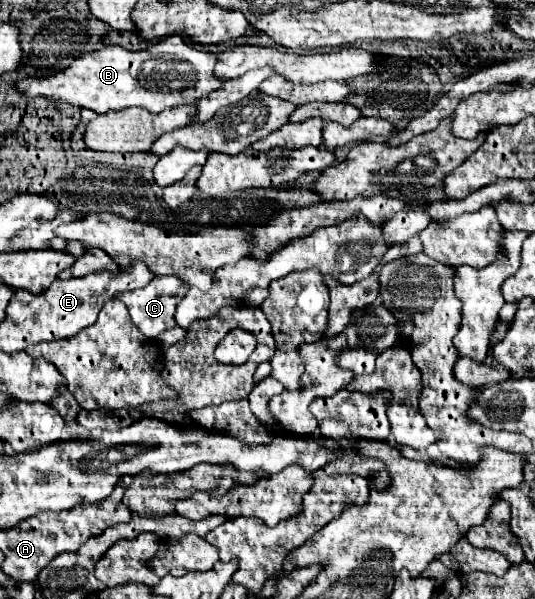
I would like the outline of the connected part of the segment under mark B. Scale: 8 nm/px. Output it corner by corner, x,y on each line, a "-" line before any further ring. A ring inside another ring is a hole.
105,47
101,51
83,53
79,59
75,59
67,69
61,69
59,73
53,73
43,79
23,79
17,83
19,91
25,93
29,99
43,95
47,99
53,99
57,103
65,101
75,107
93,109
97,113
107,111
119,111
125,107
145,107
149,111
161,111
171,105
171,93
151,93
139,83
139,71
143,63
141,51
127,51
123,47
-
159,103
159,105
157,105
-
155,105
155,107
153,107

